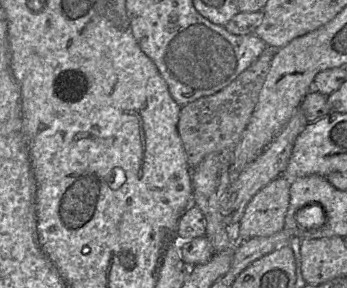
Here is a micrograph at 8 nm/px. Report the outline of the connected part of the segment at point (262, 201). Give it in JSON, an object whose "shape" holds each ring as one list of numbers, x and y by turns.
{"shape":[[280,175,261,188,247,204,234,229,235,236,244,240,281,232,290,201,290,181]]}

